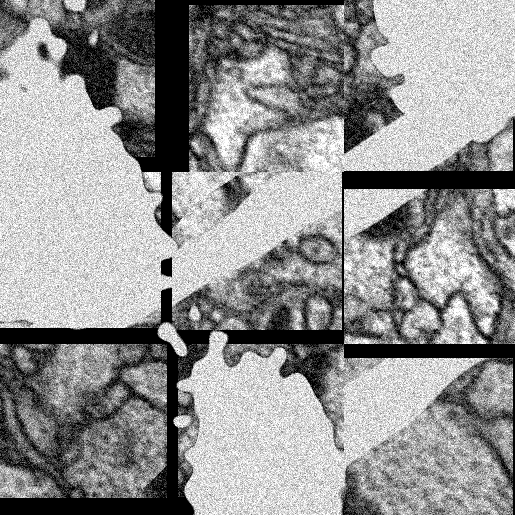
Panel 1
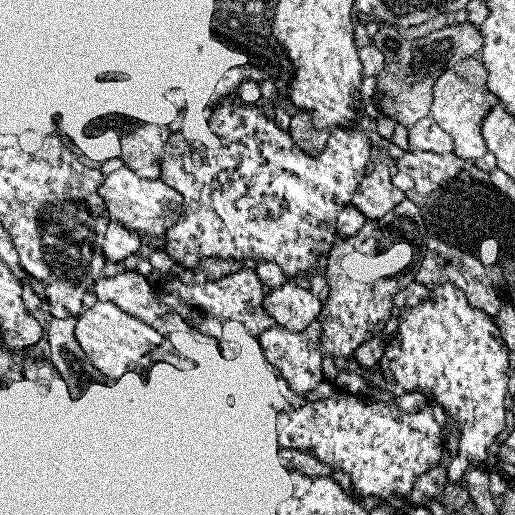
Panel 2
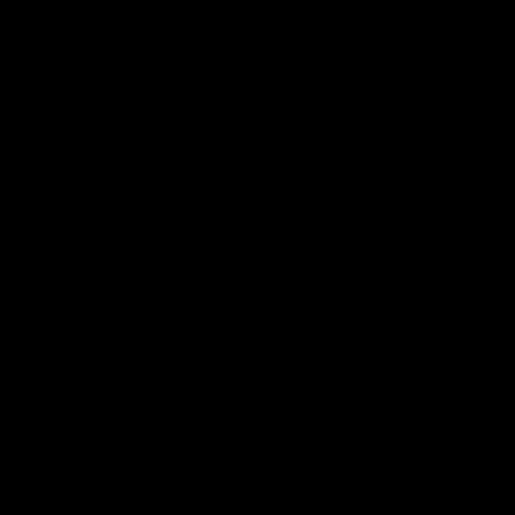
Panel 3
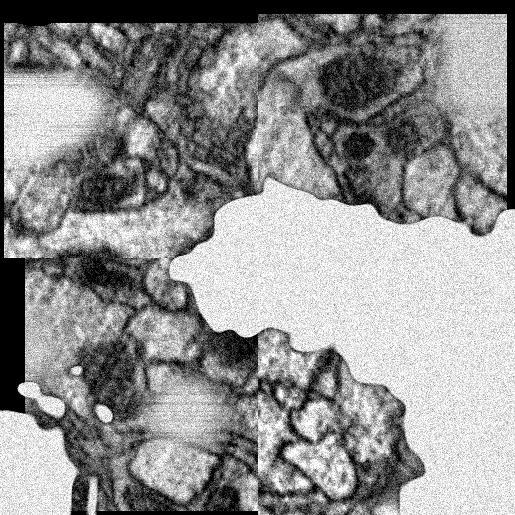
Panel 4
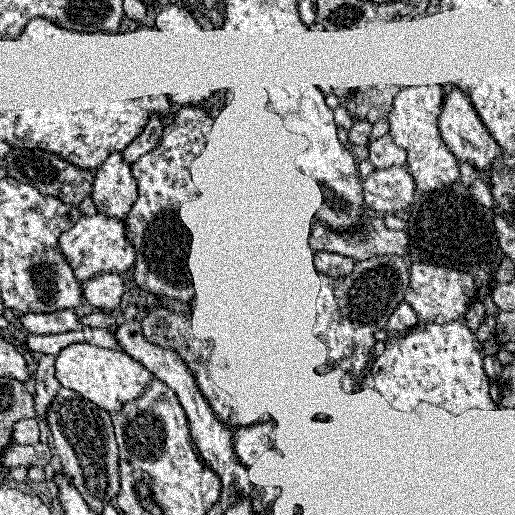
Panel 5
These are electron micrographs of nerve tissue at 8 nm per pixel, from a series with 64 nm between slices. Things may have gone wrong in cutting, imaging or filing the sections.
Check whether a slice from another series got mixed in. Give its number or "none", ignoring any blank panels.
none

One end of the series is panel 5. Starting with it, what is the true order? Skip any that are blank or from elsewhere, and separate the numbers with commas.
5, 1, 4, 2

